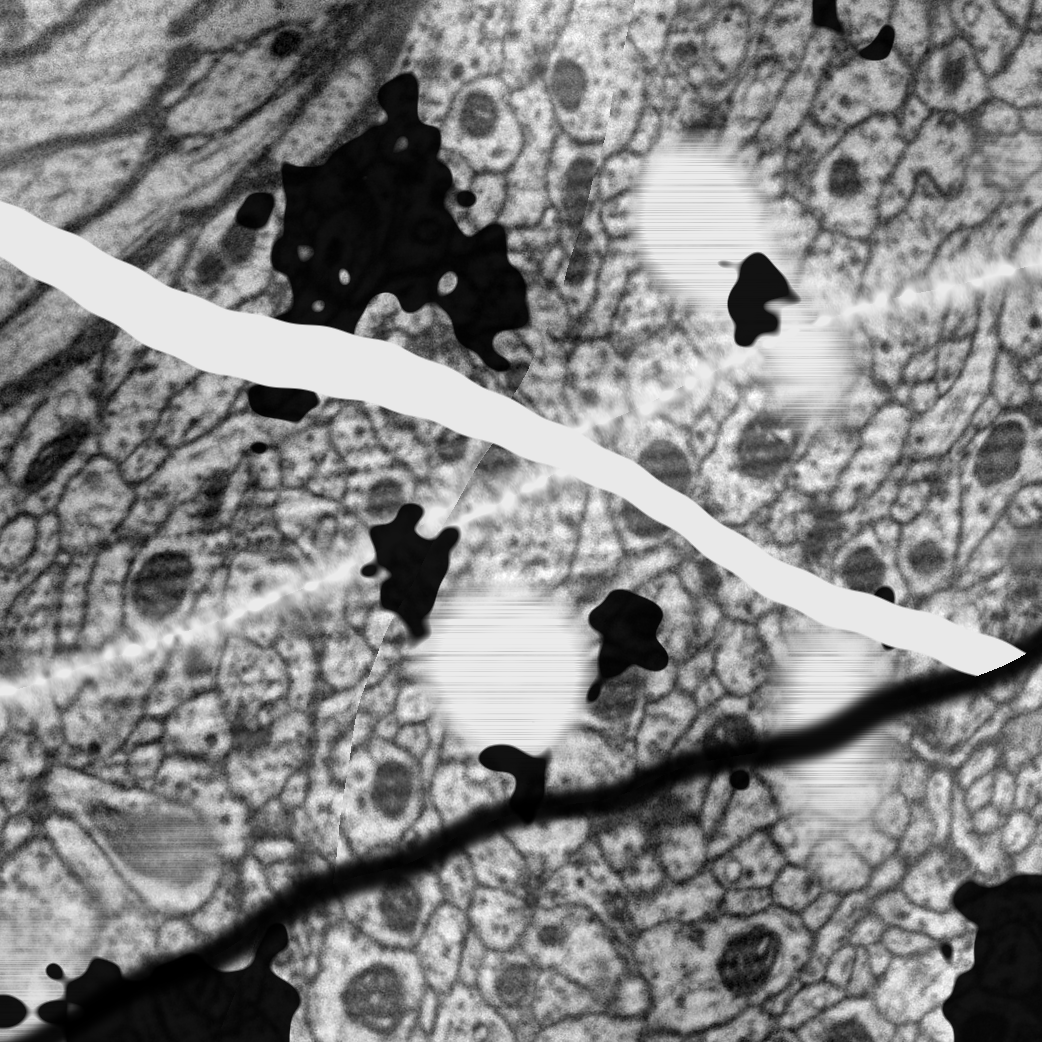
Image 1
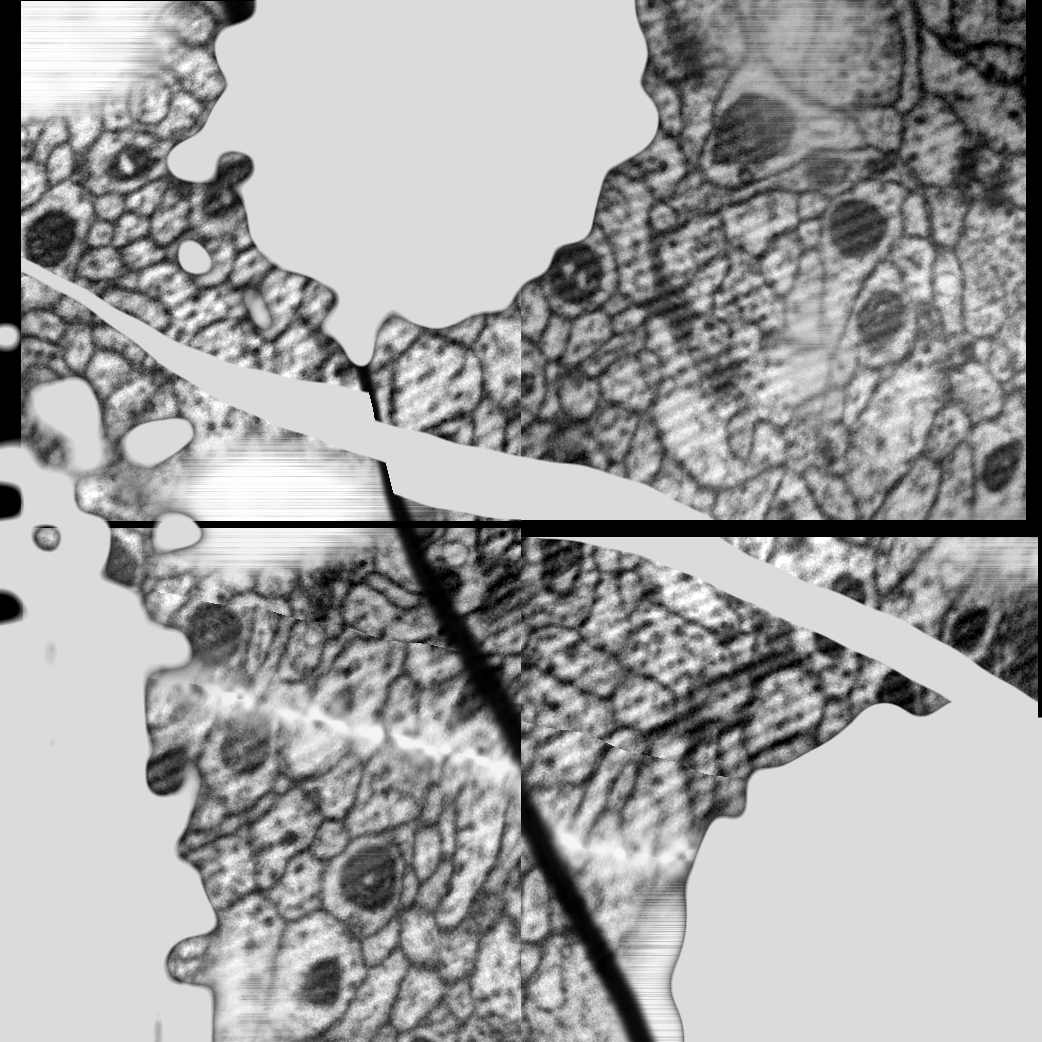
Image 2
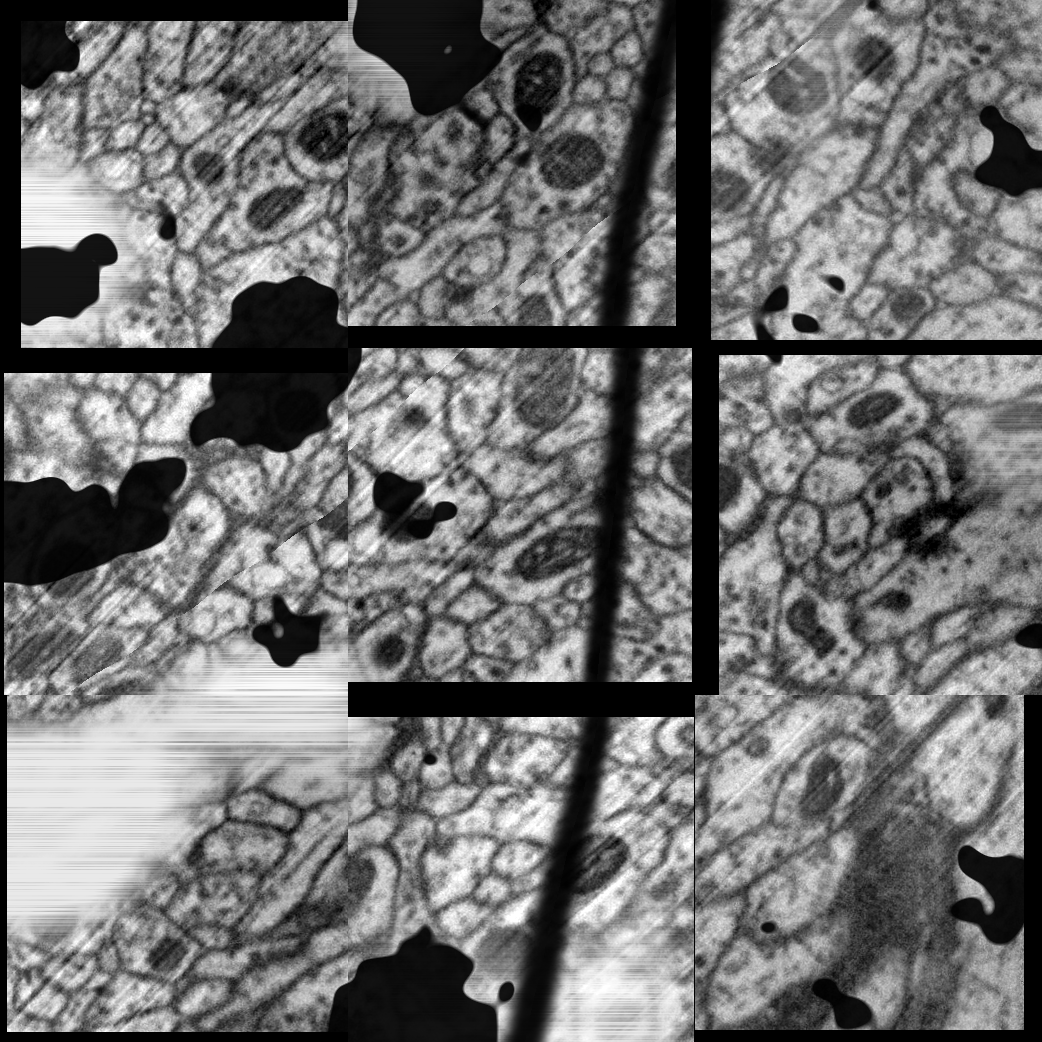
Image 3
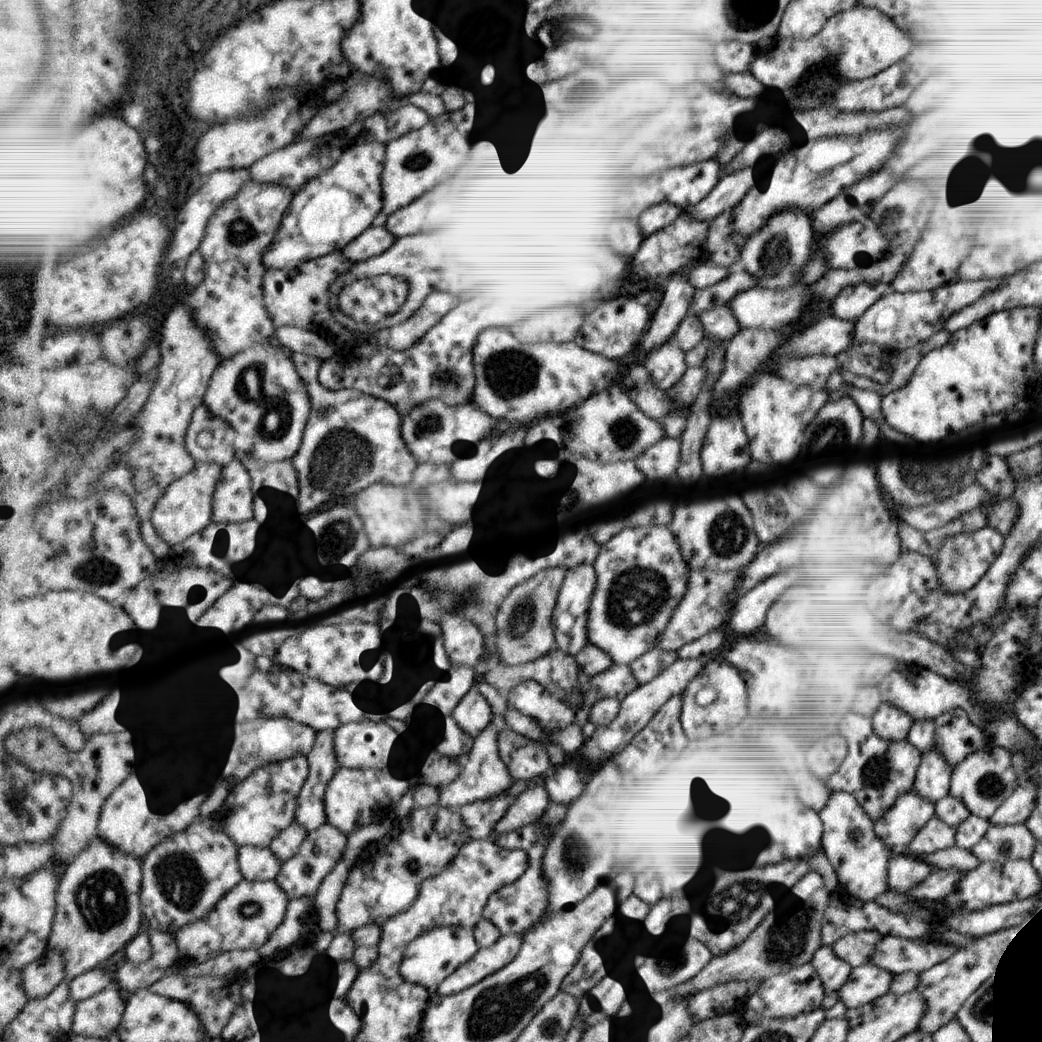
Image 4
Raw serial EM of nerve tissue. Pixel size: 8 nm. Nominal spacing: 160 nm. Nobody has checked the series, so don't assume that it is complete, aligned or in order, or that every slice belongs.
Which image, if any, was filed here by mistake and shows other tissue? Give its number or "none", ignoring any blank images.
none

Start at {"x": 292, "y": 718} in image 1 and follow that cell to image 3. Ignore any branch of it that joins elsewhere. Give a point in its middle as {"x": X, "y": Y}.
{"x": 436, "y": 772}

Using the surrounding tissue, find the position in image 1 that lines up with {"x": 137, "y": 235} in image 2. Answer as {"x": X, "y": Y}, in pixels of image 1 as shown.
{"x": 834, "y": 950}

